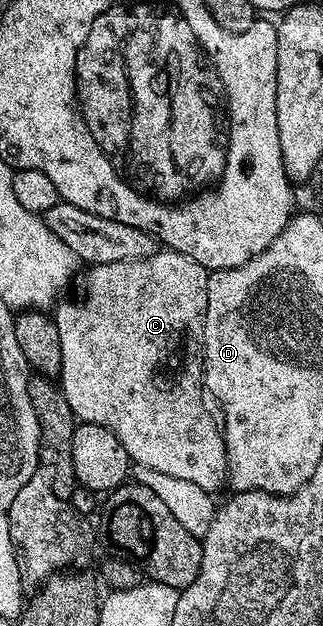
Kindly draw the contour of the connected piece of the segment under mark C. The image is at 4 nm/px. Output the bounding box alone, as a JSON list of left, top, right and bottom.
[54,251,228,494]

